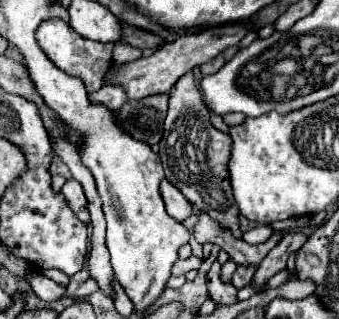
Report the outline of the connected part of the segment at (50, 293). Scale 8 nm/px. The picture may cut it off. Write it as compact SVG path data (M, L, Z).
M30 272L26 278L30 280L30 284L32 284L34 292L38 294L38 298L42 298L42 300L46 300L46 302L58 300L58 298L62 298L62 296L66 294L66 286L56 284L54 280L50 280L50 278L46 278L46 276L40 276L40 274Z

